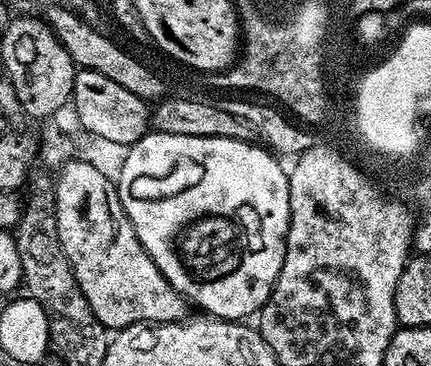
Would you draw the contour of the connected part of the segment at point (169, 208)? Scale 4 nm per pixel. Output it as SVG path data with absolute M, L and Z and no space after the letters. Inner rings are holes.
M152 130L138 143L127 149L128 157L125 158L124 165L120 168L120 180L118 176L120 201L138 234L138 242L142 242L146 254L154 258L154 264L158 266L158 270L162 270L166 282L170 282L170 286L174 286L174 290L178 290L178 294L182 294L189 305L196 307L197 304L200 307L197 309L201 313L237 322L244 322L255 317L270 298L274 282L282 270L288 241L288 223L290 222L288 172L267 147L252 143L248 140L235 140L234 138L194 138L186 134L166 134Z

